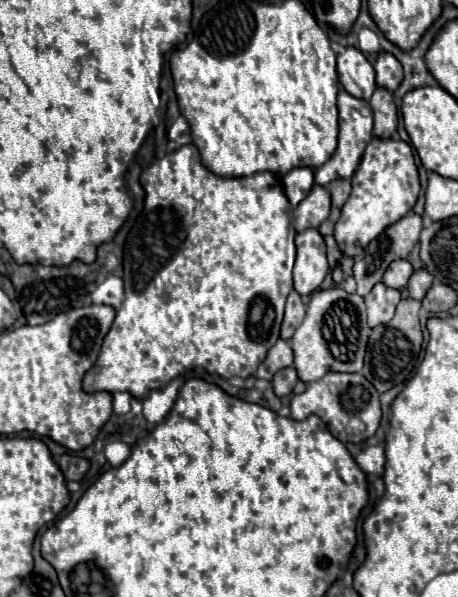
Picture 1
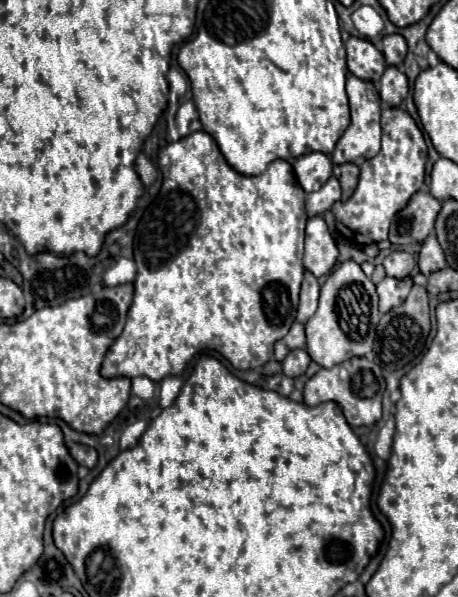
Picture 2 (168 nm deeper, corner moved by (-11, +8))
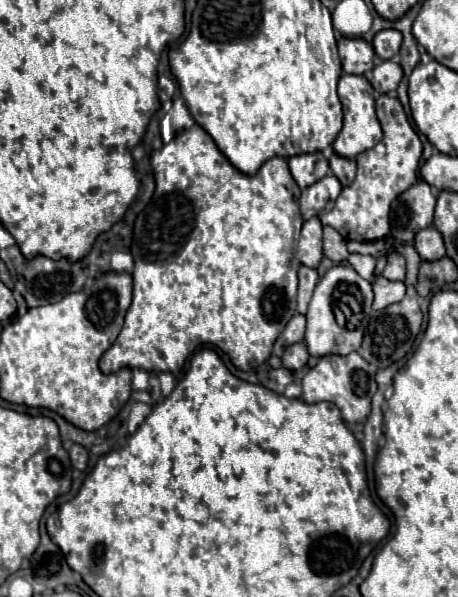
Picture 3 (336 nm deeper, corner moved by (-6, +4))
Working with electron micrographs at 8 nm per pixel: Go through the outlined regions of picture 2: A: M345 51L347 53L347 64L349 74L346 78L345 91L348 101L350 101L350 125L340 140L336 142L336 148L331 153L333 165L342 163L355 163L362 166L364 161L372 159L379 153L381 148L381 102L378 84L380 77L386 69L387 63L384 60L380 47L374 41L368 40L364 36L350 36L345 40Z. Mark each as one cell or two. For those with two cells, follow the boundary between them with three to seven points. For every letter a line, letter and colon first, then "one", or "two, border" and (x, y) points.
A: two, border (349, 74), (371, 80), (377, 85)

